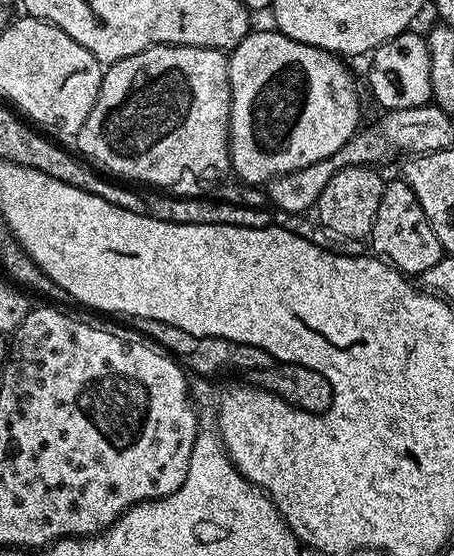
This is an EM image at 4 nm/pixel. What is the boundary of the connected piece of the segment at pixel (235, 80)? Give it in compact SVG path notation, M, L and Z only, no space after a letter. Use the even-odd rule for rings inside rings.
M277 29L271 31L252 30L230 52L227 60L229 69L229 85L231 86L231 171L243 183L260 183L266 185L276 175L288 175L297 169L305 169L305 165L313 165L317 161L325 161L337 153L360 130L359 123L359 91L355 88L355 79L347 72L347 67L340 56L317 49L313 45L305 45L285 37Z

